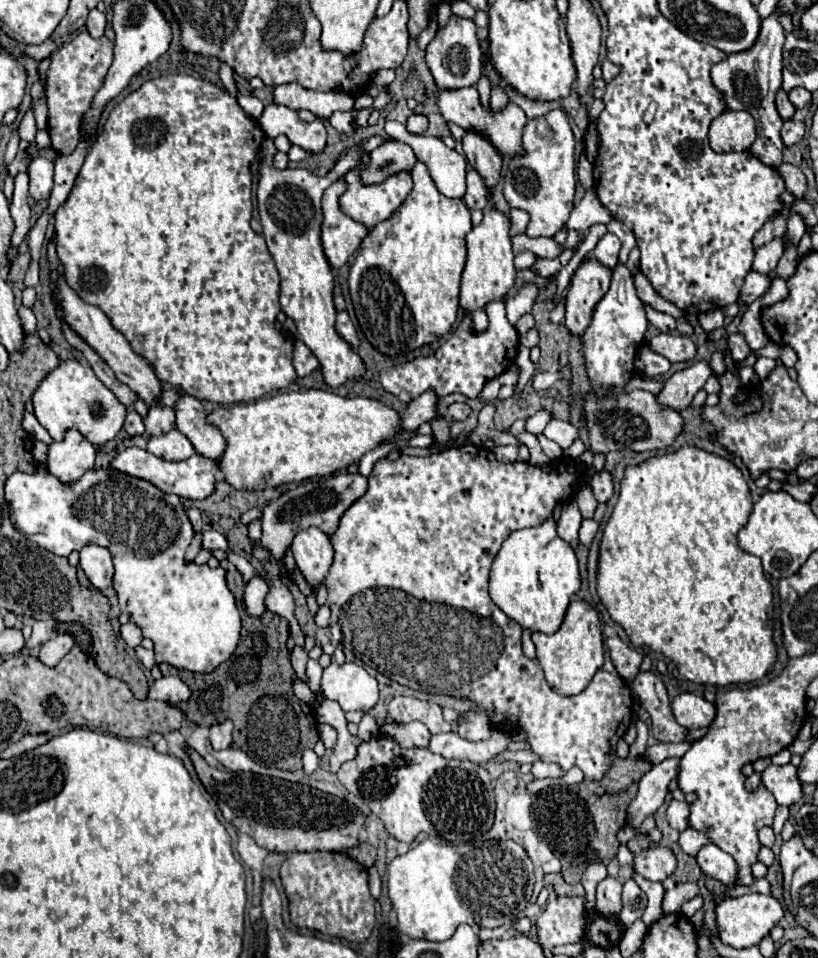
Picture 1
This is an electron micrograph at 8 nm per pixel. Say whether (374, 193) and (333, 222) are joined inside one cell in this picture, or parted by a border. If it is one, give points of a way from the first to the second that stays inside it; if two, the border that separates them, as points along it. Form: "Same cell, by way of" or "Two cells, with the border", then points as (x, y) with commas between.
Two cells, with the border (342, 179), (346, 183), (346, 191), (338, 198), (341, 211), (346, 216), (352, 218), (354, 222), (363, 224), (369, 233)

